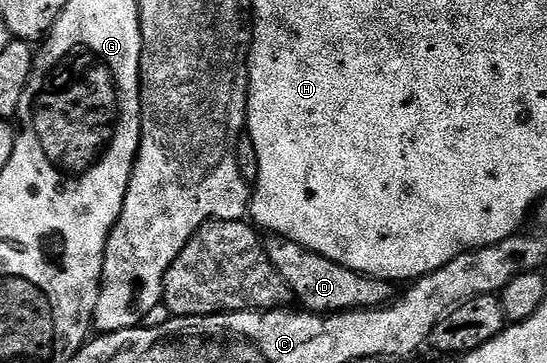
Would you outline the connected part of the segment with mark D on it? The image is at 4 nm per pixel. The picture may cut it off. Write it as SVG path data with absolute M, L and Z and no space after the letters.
M269 236L264 244L271 264L289 285L292 297L298 298L308 313L328 316L345 314L348 310L374 310L388 306L395 297L394 287L385 279L369 278L351 268L343 268L343 264L335 264L335 260L327 260L319 252L311 252L291 240Z

